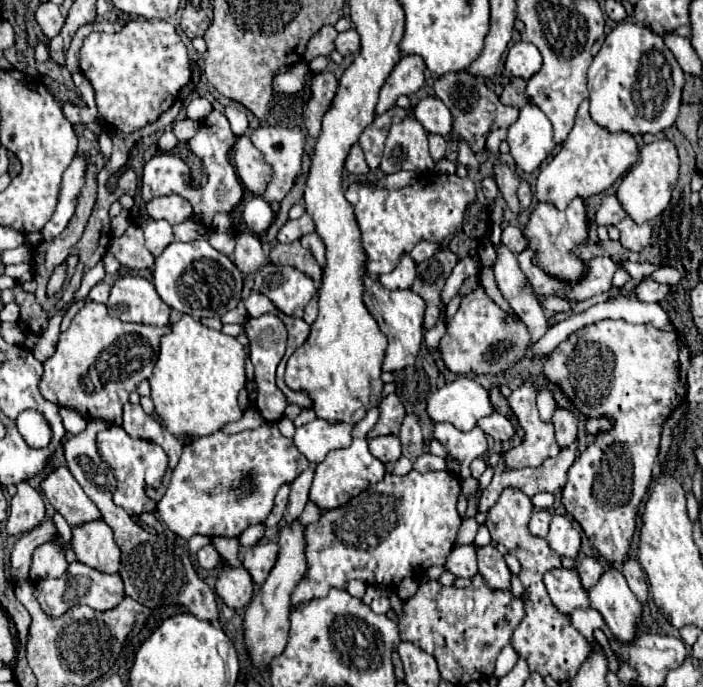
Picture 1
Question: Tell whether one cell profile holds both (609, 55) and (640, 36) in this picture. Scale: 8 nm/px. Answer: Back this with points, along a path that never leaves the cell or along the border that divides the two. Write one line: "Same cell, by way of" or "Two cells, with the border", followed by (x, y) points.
Same cell, by way of (627, 50)

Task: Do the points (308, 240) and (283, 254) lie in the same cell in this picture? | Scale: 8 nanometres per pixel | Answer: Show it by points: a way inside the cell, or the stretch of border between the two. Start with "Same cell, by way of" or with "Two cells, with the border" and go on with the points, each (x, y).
Two cells, with the border (300, 241), (304, 248), (311, 251), (322, 270)

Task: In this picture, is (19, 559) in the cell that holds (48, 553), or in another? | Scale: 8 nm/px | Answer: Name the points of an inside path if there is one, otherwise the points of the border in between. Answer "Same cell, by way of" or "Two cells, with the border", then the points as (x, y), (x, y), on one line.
Two cells, with the border (30, 580), (32, 556), (35, 552), (35, 549), (37, 549), (39, 545), (43, 545), (43, 543), (53, 541)

